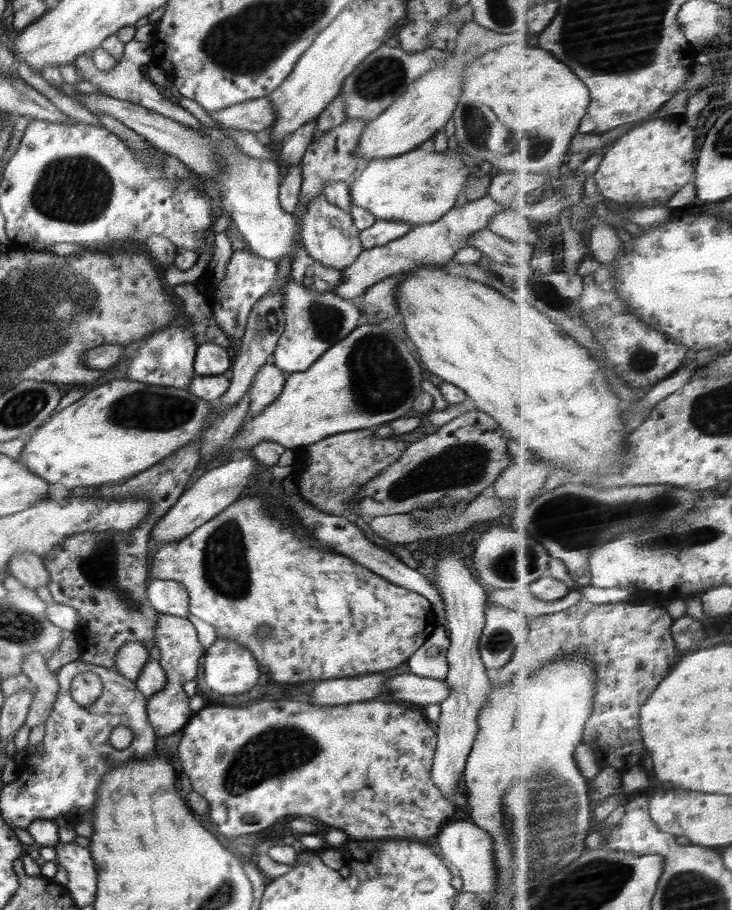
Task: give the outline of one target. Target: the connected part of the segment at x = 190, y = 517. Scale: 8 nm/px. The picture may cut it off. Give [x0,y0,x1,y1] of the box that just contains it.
[150,456,258,546]

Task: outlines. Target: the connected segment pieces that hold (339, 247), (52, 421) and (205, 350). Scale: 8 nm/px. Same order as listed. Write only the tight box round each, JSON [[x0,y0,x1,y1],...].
[[300,193,363,270],[18,380,210,489],[193,342,231,375]]

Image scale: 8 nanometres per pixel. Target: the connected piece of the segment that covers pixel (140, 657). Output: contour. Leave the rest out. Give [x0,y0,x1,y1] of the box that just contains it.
[114,642,152,682]

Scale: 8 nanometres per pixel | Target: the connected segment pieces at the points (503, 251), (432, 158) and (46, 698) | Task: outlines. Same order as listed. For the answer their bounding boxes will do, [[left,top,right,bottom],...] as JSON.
[[466,229,536,264],[350,146,473,226],[22,652,59,730]]

